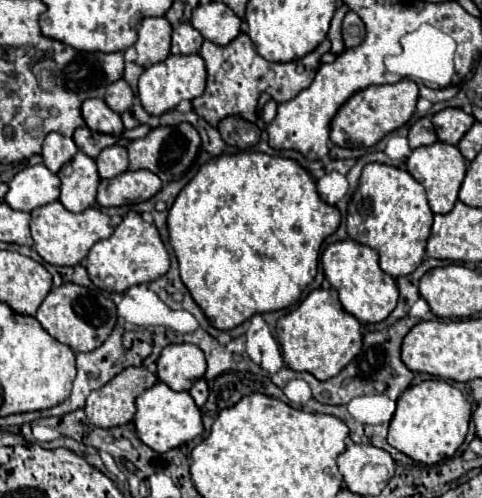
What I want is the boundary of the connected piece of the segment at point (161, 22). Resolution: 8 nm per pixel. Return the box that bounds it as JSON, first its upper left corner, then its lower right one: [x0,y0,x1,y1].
[134,17,172,69]

